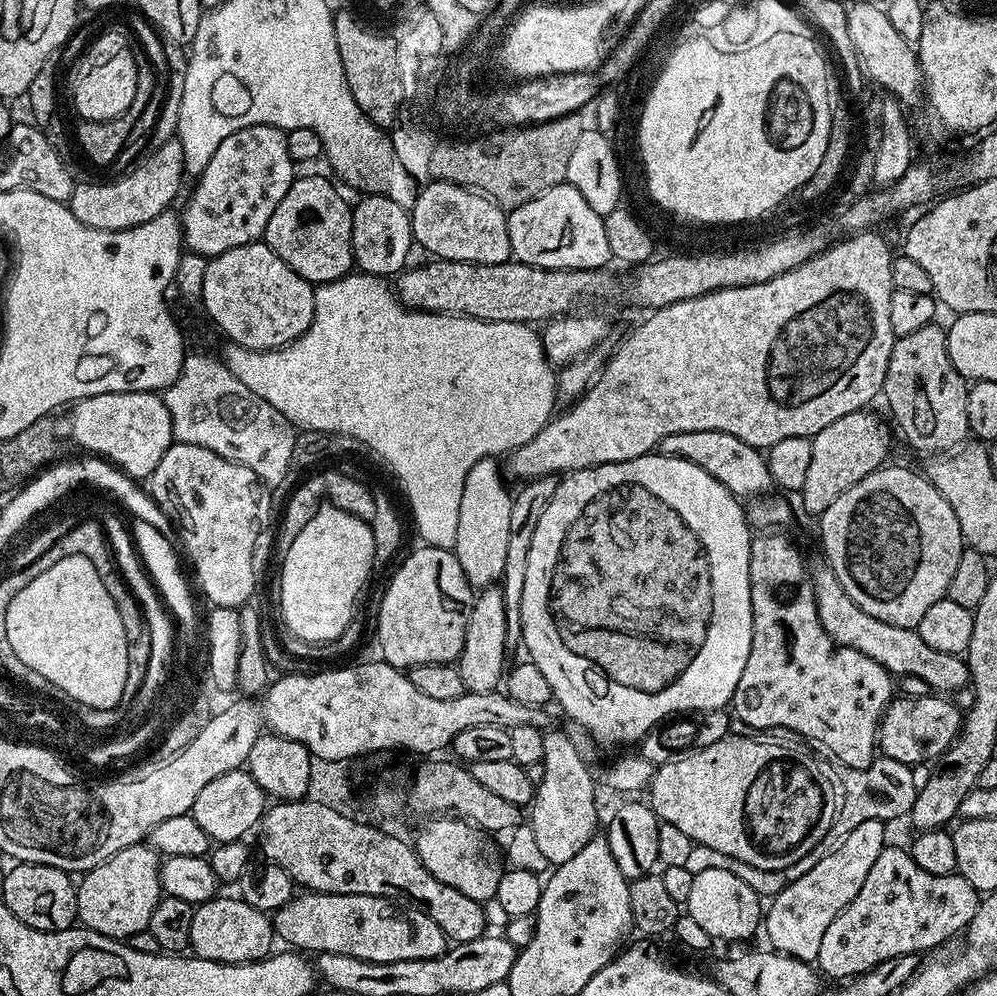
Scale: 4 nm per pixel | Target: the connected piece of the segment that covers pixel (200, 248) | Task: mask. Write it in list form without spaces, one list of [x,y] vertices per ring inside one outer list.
[[[255,124],[230,134],[230,138],[226,138],[222,146],[214,150],[214,158],[210,158],[210,162],[195,181],[196,189],[184,208],[182,227],[187,251],[211,258],[226,250],[234,250],[234,246],[257,243],[263,237],[266,222],[270,222],[270,214],[278,210],[278,202],[282,202],[282,198],[286,198],[286,190],[290,190],[294,179],[292,171],[294,165],[286,150],[285,129],[269,124]]]

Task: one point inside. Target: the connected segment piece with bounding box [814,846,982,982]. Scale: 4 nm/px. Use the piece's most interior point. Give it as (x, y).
(902, 910)

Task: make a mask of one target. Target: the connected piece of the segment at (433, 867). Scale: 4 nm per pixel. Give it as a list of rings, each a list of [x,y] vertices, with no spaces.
[[[432,818],[425,824],[428,825],[414,839],[414,847],[426,870],[430,870],[438,882],[446,882],[446,886],[454,886],[454,890],[466,894],[466,898],[491,901],[506,871],[501,849],[492,841],[495,839],[476,825],[459,818]]]

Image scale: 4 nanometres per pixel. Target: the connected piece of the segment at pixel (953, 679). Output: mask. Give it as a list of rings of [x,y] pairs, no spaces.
[[[824,570],[821,576],[813,575],[811,582],[822,630],[826,630],[826,634],[837,646],[853,648],[858,650],[858,654],[866,654],[866,658],[874,658],[874,662],[892,673],[893,677],[913,676],[928,687],[925,689],[936,694],[952,694],[948,692],[969,687],[968,661],[963,655],[955,656],[943,650],[934,650],[934,646],[922,642],[915,628],[890,626],[890,622],[882,622],[866,614],[866,610],[862,610],[862,606],[858,606],[858,602],[854,602],[846,590],[842,590],[842,582],[838,582],[831,571]]]

